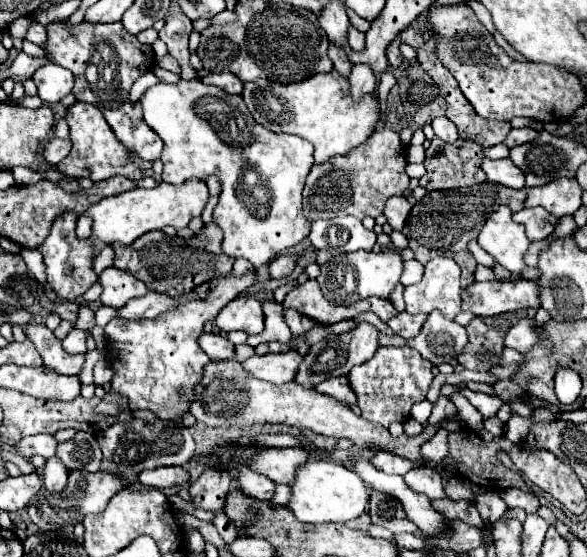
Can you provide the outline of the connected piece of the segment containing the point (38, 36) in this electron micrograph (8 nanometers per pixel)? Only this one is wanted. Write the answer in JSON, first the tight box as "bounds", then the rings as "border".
{"bounds":[27,21,47,45],"border":[[[33,21],[31,27],[29,27],[29,31],[27,31],[27,39],[31,43],[35,43],[35,45],[45,45],[47,43],[47,31],[45,31],[45,27]]]}

